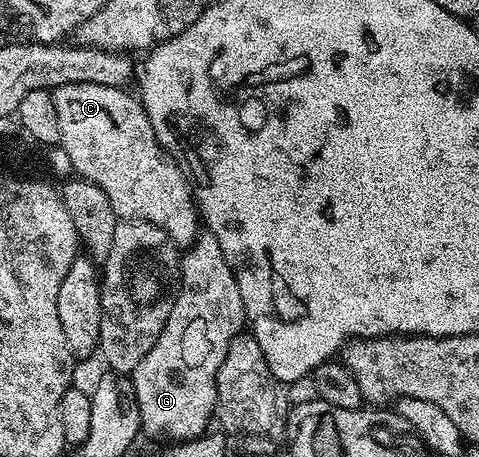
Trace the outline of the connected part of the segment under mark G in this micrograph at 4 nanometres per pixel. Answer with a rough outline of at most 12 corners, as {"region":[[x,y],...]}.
{"region":[[219,241],[180,256],[177,296],[131,372],[141,430],[206,434],[247,323]]}

